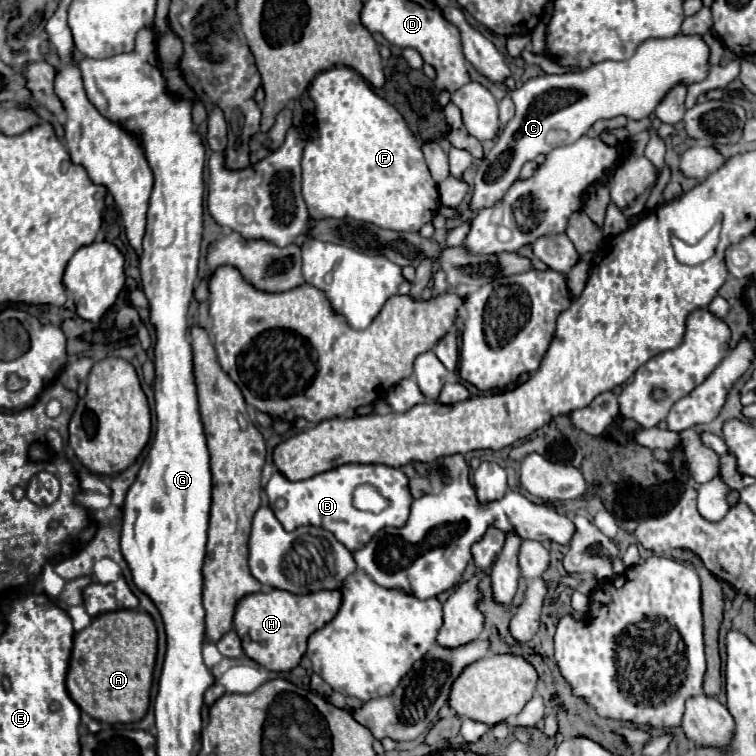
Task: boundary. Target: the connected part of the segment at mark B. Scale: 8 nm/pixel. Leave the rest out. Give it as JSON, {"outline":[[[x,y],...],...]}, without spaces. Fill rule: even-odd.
{"outline":[[[354,463],[340,465],[336,469],[318,473],[304,481],[290,481],[282,473],[276,471],[266,485],[266,495],[268,495],[268,503],[270,503],[276,519],[282,523],[282,527],[286,531],[294,531],[296,527],[302,527],[302,525],[324,527],[350,553],[354,553],[356,549],[362,549],[380,529],[384,529],[388,525],[392,525],[392,527],[404,525],[404,521],[408,521],[408,509],[414,501],[410,495],[410,489],[408,489],[408,477],[402,473],[402,469],[394,469],[388,465],[354,465]],[[364,483],[376,485],[382,491],[382,495],[392,501],[378,515],[362,513],[352,507],[352,491],[356,485],[364,485]],[[280,499],[284,501],[282,507],[276,505],[276,501],[280,501]]]}

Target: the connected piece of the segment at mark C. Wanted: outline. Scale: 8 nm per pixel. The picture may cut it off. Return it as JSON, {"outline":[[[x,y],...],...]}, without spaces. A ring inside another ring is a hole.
{"outline":[[[682,35],[670,39],[644,41],[630,59],[600,61],[584,71],[568,71],[562,75],[540,75],[528,79],[520,89],[508,91],[516,105],[516,115],[498,135],[494,149],[484,157],[474,177],[470,211],[496,205],[510,185],[518,179],[526,161],[540,153],[550,153],[560,145],[578,141],[600,119],[624,115],[626,119],[646,119],[656,105],[676,85],[700,83],[710,71],[710,47],[702,35]]]}

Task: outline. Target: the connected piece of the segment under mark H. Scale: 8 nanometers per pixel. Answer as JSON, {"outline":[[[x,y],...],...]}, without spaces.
{"outline":[[[282,589],[252,593],[240,599],[234,615],[234,629],[242,639],[244,653],[268,671],[290,671],[306,653],[308,637],[324,627],[340,609],[340,589],[322,589],[320,593],[294,595]]]}

